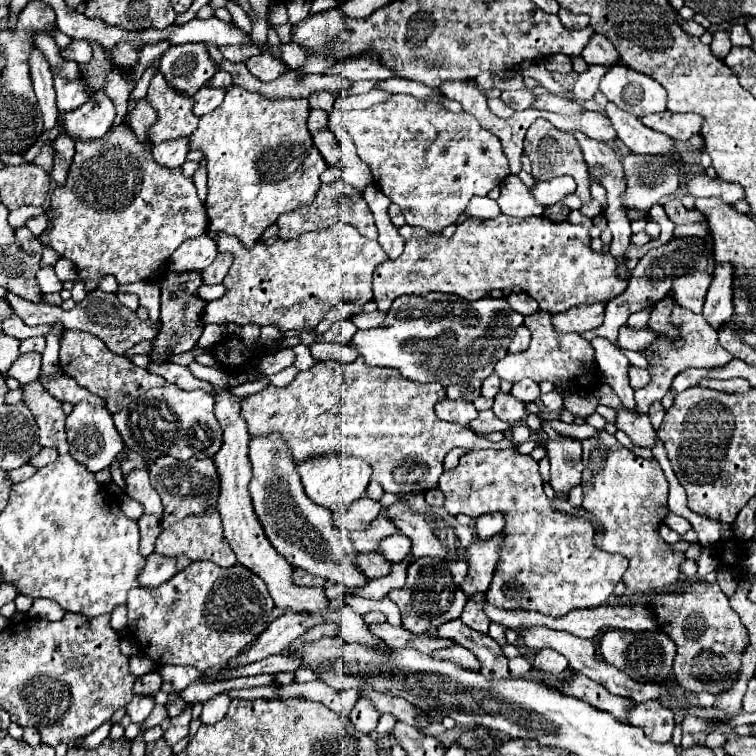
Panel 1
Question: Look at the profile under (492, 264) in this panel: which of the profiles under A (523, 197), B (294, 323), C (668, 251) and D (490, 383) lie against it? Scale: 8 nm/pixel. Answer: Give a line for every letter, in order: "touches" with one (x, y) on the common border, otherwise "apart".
A: touches (519, 217)
B: touches (372, 277)
C: touches (619, 293)
D: apart

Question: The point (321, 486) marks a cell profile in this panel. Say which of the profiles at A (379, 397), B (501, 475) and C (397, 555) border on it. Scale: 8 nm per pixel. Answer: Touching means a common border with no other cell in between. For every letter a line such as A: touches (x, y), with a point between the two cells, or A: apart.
A: touches (344, 455)
B: apart
C: apart

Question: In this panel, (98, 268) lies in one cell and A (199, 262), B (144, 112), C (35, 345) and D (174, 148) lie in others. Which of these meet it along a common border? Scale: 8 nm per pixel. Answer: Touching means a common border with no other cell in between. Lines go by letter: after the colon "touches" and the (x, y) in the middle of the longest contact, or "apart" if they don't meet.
A: touches (180, 245)
B: touches (134, 133)
C: apart
D: touches (161, 163)

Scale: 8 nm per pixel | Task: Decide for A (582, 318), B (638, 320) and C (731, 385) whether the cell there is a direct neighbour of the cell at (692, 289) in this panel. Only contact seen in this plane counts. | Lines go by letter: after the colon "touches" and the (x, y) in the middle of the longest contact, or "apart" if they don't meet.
A: apart
B: apart
C: apart

